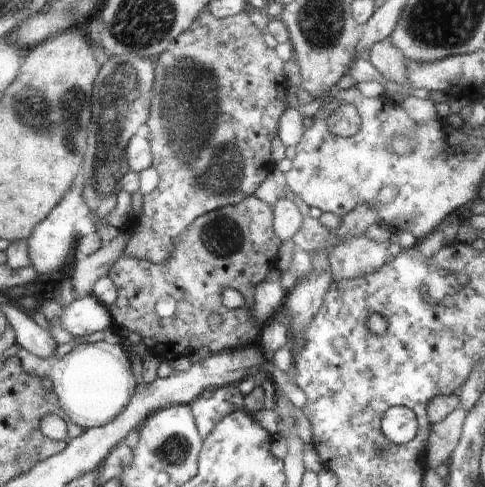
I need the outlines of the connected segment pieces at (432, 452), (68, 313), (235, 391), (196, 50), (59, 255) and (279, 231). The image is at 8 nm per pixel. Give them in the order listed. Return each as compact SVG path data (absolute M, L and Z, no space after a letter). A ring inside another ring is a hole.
M462 406L448 414L444 420L431 424L426 463L436 468L448 463L458 442L460 442L462 427L468 411Z
M94 295L84 297L81 302L74 299L62 309L55 322L59 322L64 330L77 337L92 334L107 325L115 325L109 320L107 307L100 304Z
M237 386L217 388L212 398L204 398L203 395L200 395L189 406L202 440L212 432L212 428L222 418L226 418L232 412L245 409L243 395Z
M205 10L198 18L194 19L192 26L190 26L184 34L176 38L166 52L162 52L159 58L149 58L156 64L156 66L154 66L156 78L154 78L152 110L150 110L147 125L150 129L151 165L155 167L156 172L158 172L159 183L158 188L152 190L150 194L143 196L142 212L140 212L140 216L137 217L135 227L131 228L130 240L128 240L128 244L124 246L122 257L140 258L140 260L148 260L148 262L153 262L154 264L166 262L166 260L172 256L172 250L174 250L174 246L176 246L175 242L178 234L180 234L182 230L186 230L198 216L208 214L226 205L237 205L238 202L242 202L244 198L253 196L266 176L275 169L270 152L272 140L275 138L276 132L278 133L280 116L289 108L288 102L286 102L286 100L288 100L289 89L288 78L286 74L284 74L285 61L278 57L274 49L266 46L262 35L261 24L252 22L249 16L250 11L244 11L228 18L216 18L216 16L212 16L210 12Z
M82 176L72 182L70 190L58 204L52 209L50 214L46 215L33 229L30 238L26 241L28 244L28 256L30 264L37 273L48 274L62 268L68 254L74 251L78 235L74 230L76 222L90 213L90 206L84 200L84 188Z
M285 195L273 207L273 229L281 241L287 241L300 230L303 216L290 195Z

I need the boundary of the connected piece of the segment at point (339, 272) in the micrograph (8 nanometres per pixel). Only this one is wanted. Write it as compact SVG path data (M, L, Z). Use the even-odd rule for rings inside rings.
M365 235L350 238L338 246L332 246L330 252L331 280L352 280L378 272L390 259L390 242L377 242Z

